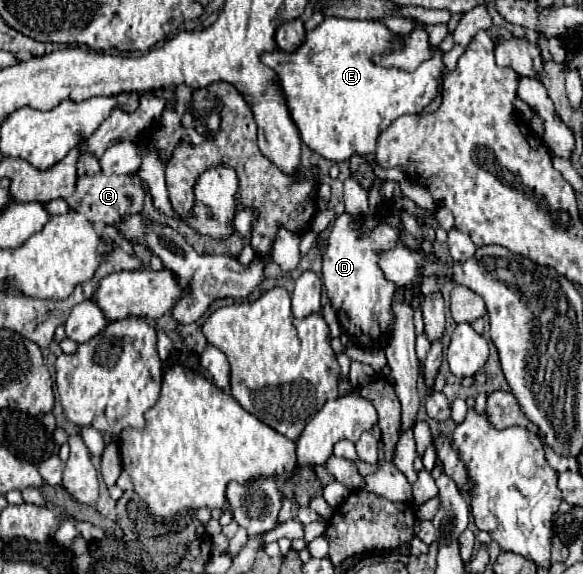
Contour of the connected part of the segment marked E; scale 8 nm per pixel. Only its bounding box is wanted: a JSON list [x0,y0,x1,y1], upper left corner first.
[262,16,446,162]

